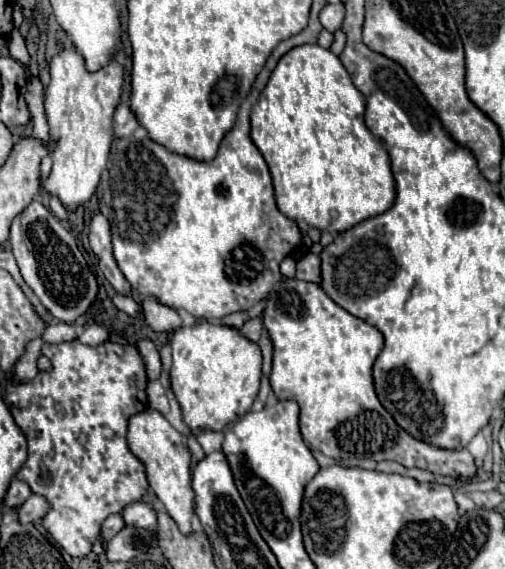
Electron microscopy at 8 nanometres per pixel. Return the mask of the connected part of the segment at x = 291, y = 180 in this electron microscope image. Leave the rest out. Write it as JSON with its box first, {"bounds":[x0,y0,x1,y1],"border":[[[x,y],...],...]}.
{"bounds":[251,44,395,234],"border":[[[301,44],[301,46],[295,46],[293,50],[289,50],[287,54],[283,54],[279,58],[279,62],[277,62],[271,78],[267,80],[265,90],[259,96],[259,102],[251,110],[251,140],[259,148],[261,156],[265,158],[265,162],[269,166],[269,172],[271,172],[271,178],[273,178],[273,188],[275,188],[277,208],[287,218],[291,218],[291,220],[303,220],[309,226],[319,228],[321,232],[337,234],[337,232],[349,230],[351,226],[355,226],[355,224],[359,224],[359,222],[363,222],[363,220],[367,220],[371,216],[377,216],[377,214],[385,212],[393,204],[393,200],[395,200],[395,180],[393,180],[393,174],[391,174],[389,156],[387,156],[385,148],[381,146],[381,142],[365,126],[363,112],[365,112],[365,98],[363,98],[363,94],[355,88],[355,84],[353,84],[351,76],[347,74],[345,66],[341,64],[341,60],[331,50],[327,50],[327,48],[319,46],[319,44]]]}

